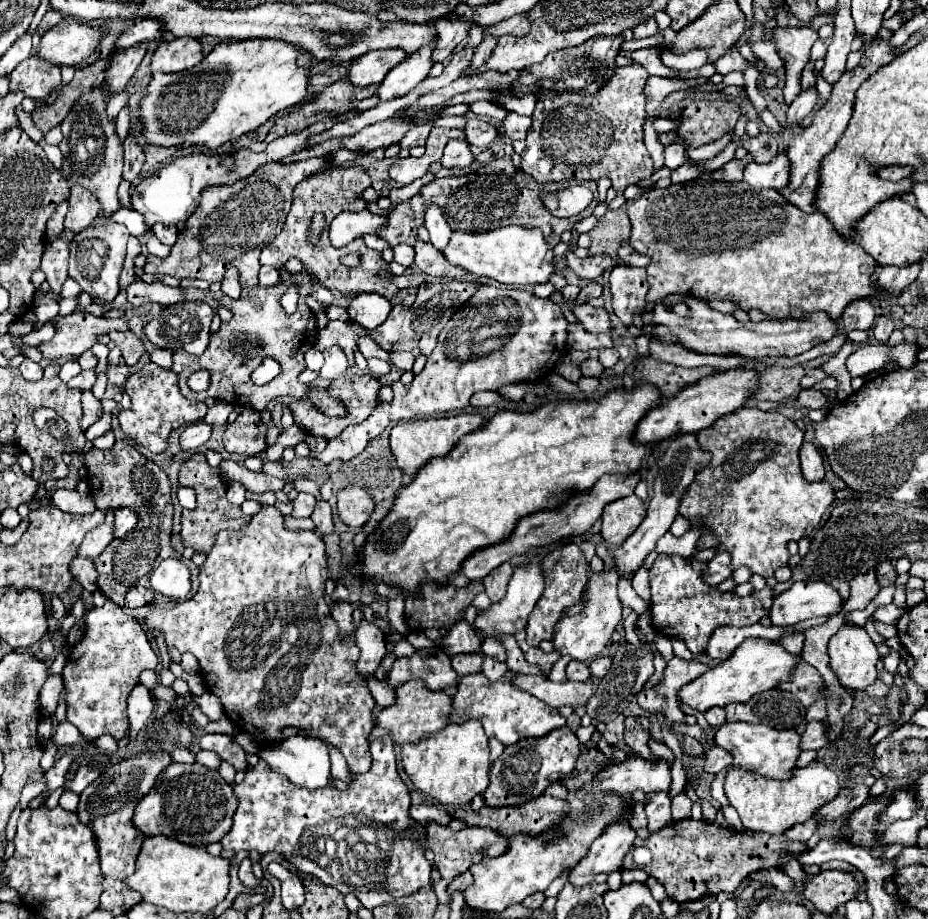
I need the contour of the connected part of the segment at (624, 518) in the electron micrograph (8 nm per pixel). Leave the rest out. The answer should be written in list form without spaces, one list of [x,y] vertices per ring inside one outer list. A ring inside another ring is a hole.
[[[635,495],[607,503],[601,517],[601,535],[613,545],[621,545],[643,521],[645,505]]]

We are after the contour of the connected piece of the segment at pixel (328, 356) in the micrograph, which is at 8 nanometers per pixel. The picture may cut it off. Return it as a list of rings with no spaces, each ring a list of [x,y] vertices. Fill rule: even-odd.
[[[329,347],[323,351],[323,355],[325,355],[325,363],[319,371],[321,379],[337,379],[347,371],[349,365],[347,365],[347,359],[339,347]]]

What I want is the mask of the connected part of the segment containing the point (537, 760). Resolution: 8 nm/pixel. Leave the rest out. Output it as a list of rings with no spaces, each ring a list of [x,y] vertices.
[[[569,727],[553,729],[549,731],[549,735],[543,735],[541,739],[521,739],[515,745],[505,747],[501,757],[491,765],[489,771],[491,783],[483,793],[485,803],[491,807],[501,807],[501,805],[519,805],[523,801],[539,797],[553,781],[573,773],[575,761],[581,755],[581,751],[583,747],[575,737],[575,733],[569,731]]]

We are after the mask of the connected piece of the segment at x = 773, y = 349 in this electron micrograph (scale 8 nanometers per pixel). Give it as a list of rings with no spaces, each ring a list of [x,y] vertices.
[[[685,297],[685,303],[691,309],[689,317],[679,317],[673,311],[669,311],[665,305],[657,303],[655,305],[655,315],[649,327],[645,327],[645,333],[653,329],[653,335],[669,341],[669,343],[681,343],[685,349],[695,351],[695,353],[707,353],[707,355],[725,355],[725,353],[737,353],[741,357],[747,359],[755,359],[755,357],[775,357],[775,355],[799,355],[809,351],[811,347],[825,343],[829,339],[833,339],[839,333],[839,325],[835,319],[829,319],[829,315],[825,315],[825,311],[807,315],[805,319],[793,319],[793,317],[785,317],[785,319],[763,319],[759,323],[747,321],[741,323],[737,321],[733,315],[727,313],[719,313],[713,311],[705,301],[697,299],[697,297]]]

